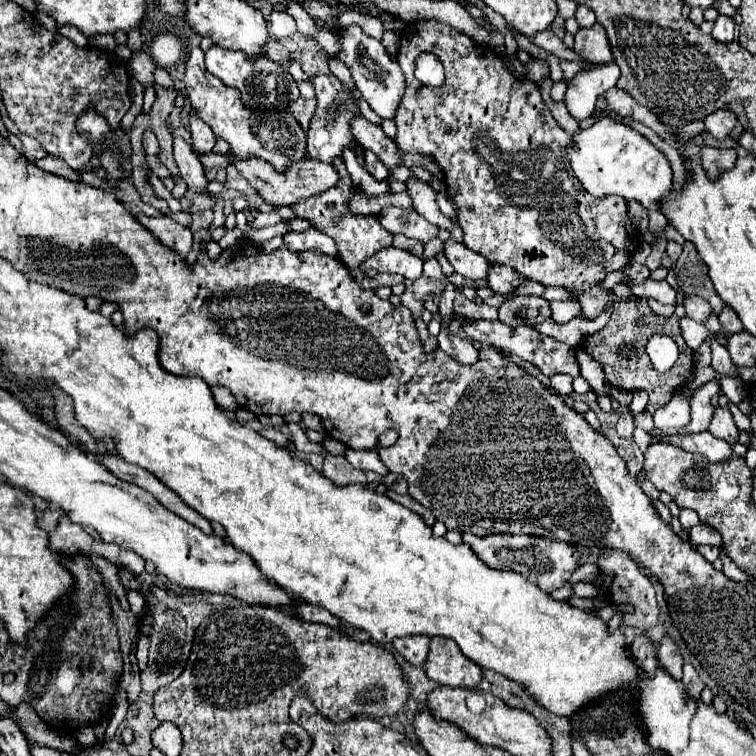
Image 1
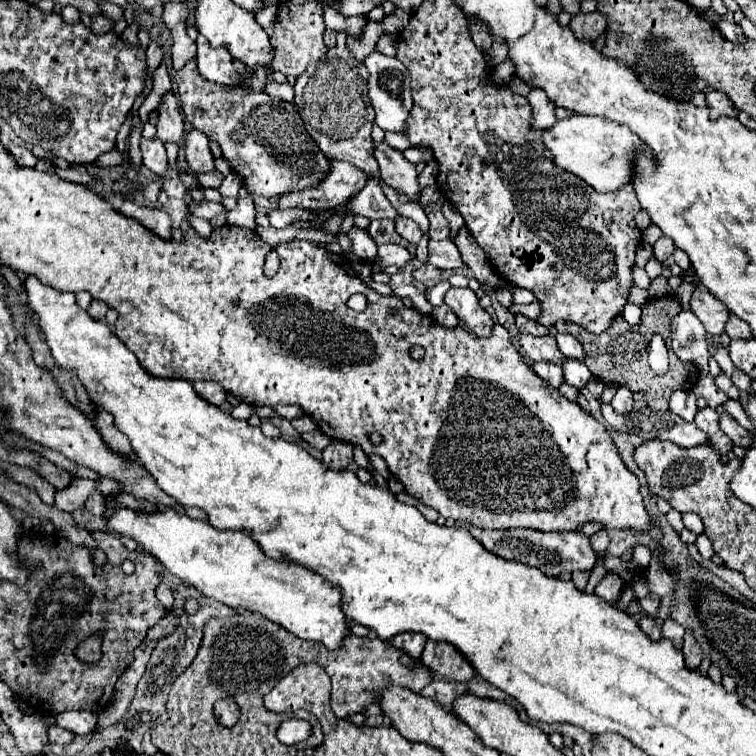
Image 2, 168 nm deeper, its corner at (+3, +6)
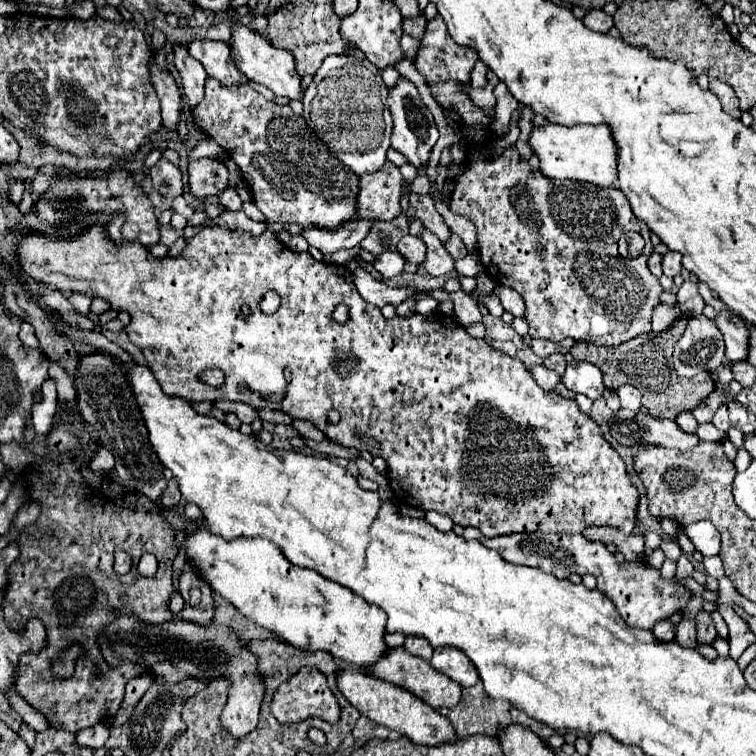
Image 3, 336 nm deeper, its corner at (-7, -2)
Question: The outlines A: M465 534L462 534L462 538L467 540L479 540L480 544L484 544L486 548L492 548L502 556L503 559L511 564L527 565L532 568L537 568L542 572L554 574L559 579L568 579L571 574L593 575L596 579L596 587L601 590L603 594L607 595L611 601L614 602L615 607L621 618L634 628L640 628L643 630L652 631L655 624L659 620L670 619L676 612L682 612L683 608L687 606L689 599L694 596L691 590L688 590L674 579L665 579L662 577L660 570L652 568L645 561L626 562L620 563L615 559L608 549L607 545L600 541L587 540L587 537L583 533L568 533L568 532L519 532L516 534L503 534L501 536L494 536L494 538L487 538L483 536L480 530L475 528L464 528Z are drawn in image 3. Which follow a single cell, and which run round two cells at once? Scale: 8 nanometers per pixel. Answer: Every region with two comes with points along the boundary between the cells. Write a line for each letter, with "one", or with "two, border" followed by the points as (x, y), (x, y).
A: one

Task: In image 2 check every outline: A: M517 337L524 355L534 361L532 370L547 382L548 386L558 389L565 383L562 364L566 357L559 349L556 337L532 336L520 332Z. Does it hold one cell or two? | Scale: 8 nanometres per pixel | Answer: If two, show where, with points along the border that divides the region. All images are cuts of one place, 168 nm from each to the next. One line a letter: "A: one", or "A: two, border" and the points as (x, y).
A: two, border (534, 362), (548, 361), (561, 366)

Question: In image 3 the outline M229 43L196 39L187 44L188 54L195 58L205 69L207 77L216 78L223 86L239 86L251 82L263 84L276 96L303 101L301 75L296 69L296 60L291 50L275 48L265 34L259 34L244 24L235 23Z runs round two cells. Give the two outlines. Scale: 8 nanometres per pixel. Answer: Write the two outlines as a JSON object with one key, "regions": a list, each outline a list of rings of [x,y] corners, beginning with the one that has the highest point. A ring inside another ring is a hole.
{"regions":[[[[235,23],[232,28],[232,36],[228,45],[231,49],[231,56],[241,73],[251,82],[263,84],[276,96],[303,101],[304,90],[301,88],[301,75],[296,69],[296,60],[291,50],[286,48],[275,48],[271,45],[265,34],[259,34],[244,24]]],[[[196,39],[187,48],[188,54],[203,66],[207,77],[216,78],[226,87],[248,83],[248,78],[235,65],[228,43]]]]}

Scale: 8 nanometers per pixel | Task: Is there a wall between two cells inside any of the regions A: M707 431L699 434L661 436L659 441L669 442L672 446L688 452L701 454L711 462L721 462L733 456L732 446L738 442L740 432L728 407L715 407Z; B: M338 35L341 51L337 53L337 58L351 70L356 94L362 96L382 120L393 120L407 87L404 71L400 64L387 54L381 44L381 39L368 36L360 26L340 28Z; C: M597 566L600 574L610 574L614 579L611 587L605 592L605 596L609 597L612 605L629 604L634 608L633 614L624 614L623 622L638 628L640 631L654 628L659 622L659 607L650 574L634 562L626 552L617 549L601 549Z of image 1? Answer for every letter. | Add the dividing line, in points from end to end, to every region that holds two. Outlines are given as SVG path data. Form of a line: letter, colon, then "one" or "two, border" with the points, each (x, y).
A: two, border (706, 431), (719, 437), (732, 445)
B: one
C: one

